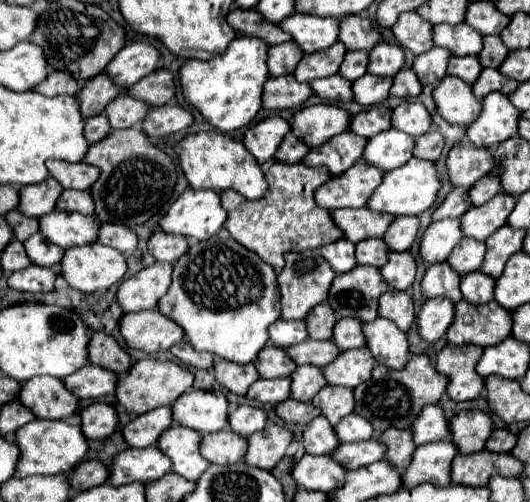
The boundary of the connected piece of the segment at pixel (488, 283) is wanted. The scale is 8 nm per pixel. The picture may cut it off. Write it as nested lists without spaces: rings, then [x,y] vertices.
[[[471,271],[461,279],[463,297],[469,303],[489,303],[493,299],[495,279],[483,271]]]

